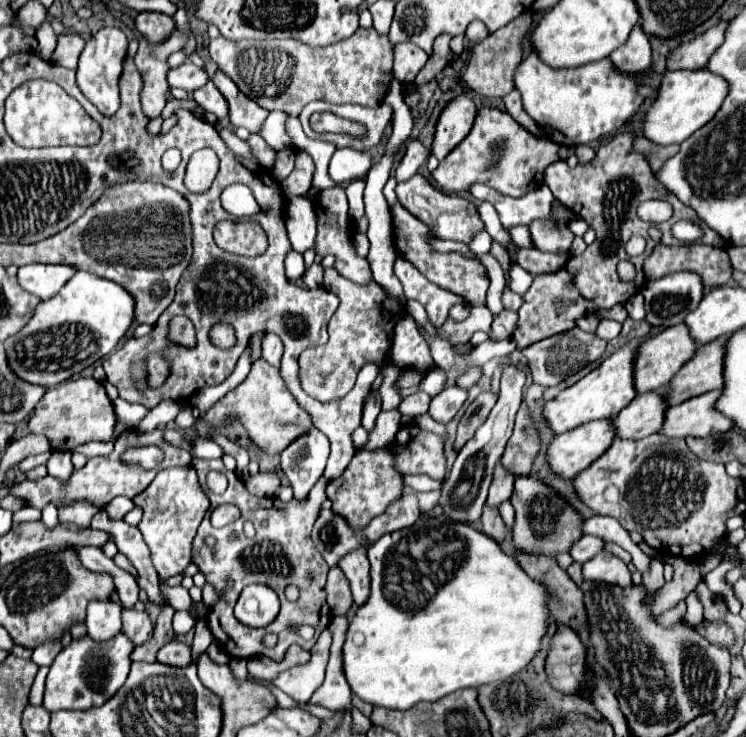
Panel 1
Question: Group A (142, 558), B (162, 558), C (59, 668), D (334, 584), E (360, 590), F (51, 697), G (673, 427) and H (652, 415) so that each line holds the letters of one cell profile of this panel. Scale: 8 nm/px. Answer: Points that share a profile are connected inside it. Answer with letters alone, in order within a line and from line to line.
A
B
C F
D
E
G
H

